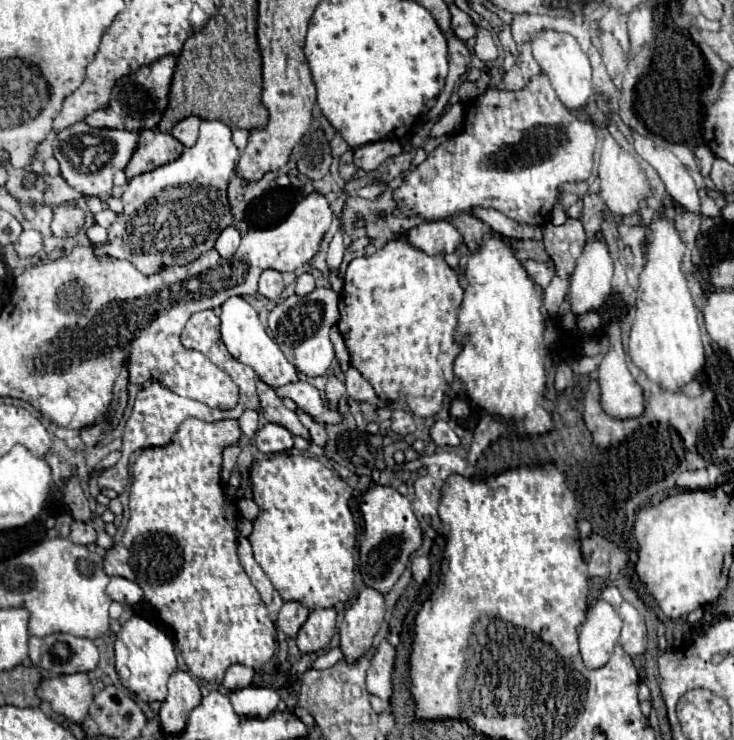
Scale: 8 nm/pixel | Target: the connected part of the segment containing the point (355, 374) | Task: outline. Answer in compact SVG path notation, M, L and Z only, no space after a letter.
M349 367L349 371L345 373L345 387L347 387L347 395L349 395L351 399L355 399L355 401L371 403L371 405L377 405L377 407L385 407L391 403L387 400L379 399L379 397L375 395L373 387L371 387L371 385L363 379L363 375L361 375L357 369L353 369L353 367Z

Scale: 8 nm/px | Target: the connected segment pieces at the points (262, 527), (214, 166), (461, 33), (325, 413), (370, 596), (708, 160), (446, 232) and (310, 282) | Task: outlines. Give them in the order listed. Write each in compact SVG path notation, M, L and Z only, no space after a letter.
M275 453L267 459L253 461L249 471L249 485L253 491L253 501L259 505L259 515L253 521L253 531L249 535L255 561L261 565L265 575L271 579L273 587L285 601L303 601L307 609L333 607L339 601L347 603L353 593L353 571L355 561L351 545L355 545L355 521L349 509L353 489L321 461L303 457Z
M201 121L199 139L191 149L185 149L175 161L165 163L153 171L141 173L127 183L121 197L123 213L117 215L115 223L107 229L107 243L93 243L95 255L123 259L133 263L143 275L157 273L173 265L187 265L201 257L201 253L211 251L219 233L231 225L233 215L227 199L227 183L235 173L239 151L231 141L231 129L221 121Z
M451 5L449 11L451 11L451 17L453 17L453 23L451 23L453 31L459 39L467 41L469 37L477 35L477 25L473 23L473 19L465 11L461 11L457 5Z
M297 381L297 383L277 387L277 395L281 399L285 399L285 397L293 399L301 411L309 413L319 423L325 423L325 425L327 423L339 423L343 419L343 415L337 409L327 407L327 403L319 397L317 389L307 381Z
M365 587L345 611L341 623L341 649L347 661L357 661L373 643L385 617L385 595Z
M700 145L695 150L695 155L699 156L701 163L701 174L708 176L714 163L715 156L706 145Z
M433 221L411 227L403 233L407 241L427 253L427 255L445 255L455 253L463 245L463 237L451 221Z
M303 273L297 277L297 295L307 295L315 289L315 277L311 273Z

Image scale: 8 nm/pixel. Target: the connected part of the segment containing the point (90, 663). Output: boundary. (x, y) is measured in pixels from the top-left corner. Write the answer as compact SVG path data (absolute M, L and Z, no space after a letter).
M69 633L29 637L29 659L49 675L89 673L99 663L99 651L91 639Z

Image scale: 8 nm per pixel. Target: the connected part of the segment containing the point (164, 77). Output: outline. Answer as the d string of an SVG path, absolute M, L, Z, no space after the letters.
M167 55L157 59L151 65L145 65L125 77L121 77L113 91L111 101L105 109L93 111L85 117L85 123L91 127L109 127L109 129L125 129L125 131L137 131L137 129L155 129L163 117L163 111L169 103L169 87L175 71L175 55Z

